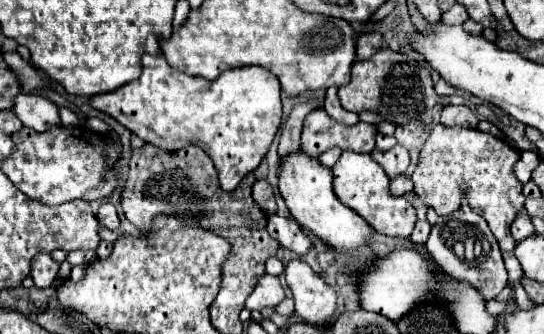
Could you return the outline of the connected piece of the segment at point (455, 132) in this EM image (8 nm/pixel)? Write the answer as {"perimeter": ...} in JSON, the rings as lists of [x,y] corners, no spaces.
{"perimeter":[[[442,124],[434,126],[428,140],[424,142],[418,158],[418,166],[412,174],[414,182],[414,192],[428,204],[432,206],[440,216],[452,214],[458,210],[464,202],[480,214],[488,224],[492,234],[496,236],[506,270],[508,270],[508,286],[510,286],[510,300],[508,308],[502,312],[502,316],[514,314],[518,310],[516,306],[516,296],[514,296],[514,286],[524,278],[522,266],[518,258],[514,256],[516,242],[510,234],[510,224],[518,216],[518,212],[524,208],[524,194],[522,194],[522,184],[514,176],[514,164],[518,162],[520,152],[514,150],[510,144],[504,140],[480,132],[476,128],[446,128]]]}

